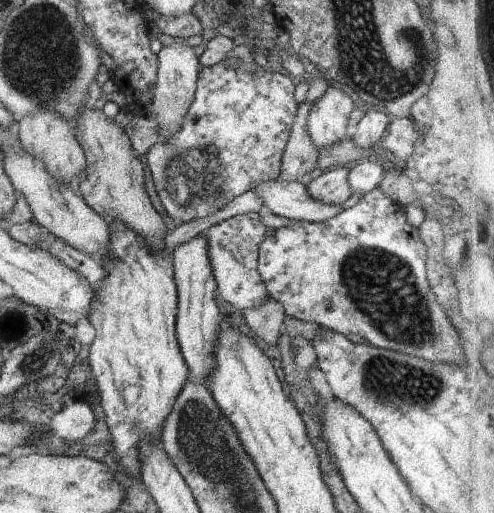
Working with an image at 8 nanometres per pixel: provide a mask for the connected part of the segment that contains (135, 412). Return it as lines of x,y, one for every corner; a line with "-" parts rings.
198,218
177,226
173,232
168,232
162,247
150,246
118,220
109,224
108,253
100,261
106,278
96,284
87,316
95,328
88,362
98,381
100,404
114,440
114,454
127,472
122,476
127,484
140,479
140,442
148,436
161,438
174,400
187,381
189,369
175,330
174,250
207,230
213,221
213,218

